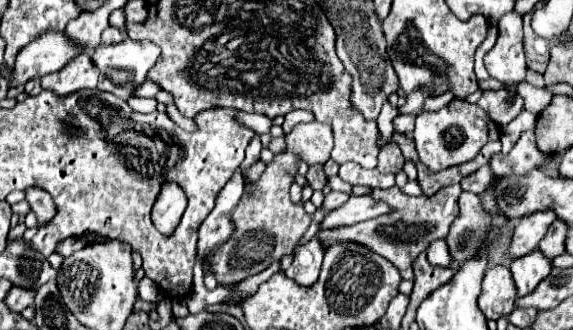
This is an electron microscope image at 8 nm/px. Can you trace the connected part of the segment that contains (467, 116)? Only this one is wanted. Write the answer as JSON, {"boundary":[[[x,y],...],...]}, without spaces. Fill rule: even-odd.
{"boundary":[[[452,100],[448,106],[436,112],[424,112],[416,118],[416,130],[414,130],[416,150],[420,162],[426,164],[432,172],[472,160],[490,140],[498,140],[496,122],[492,122],[482,108],[478,108],[476,104],[468,104],[464,100]]]}

